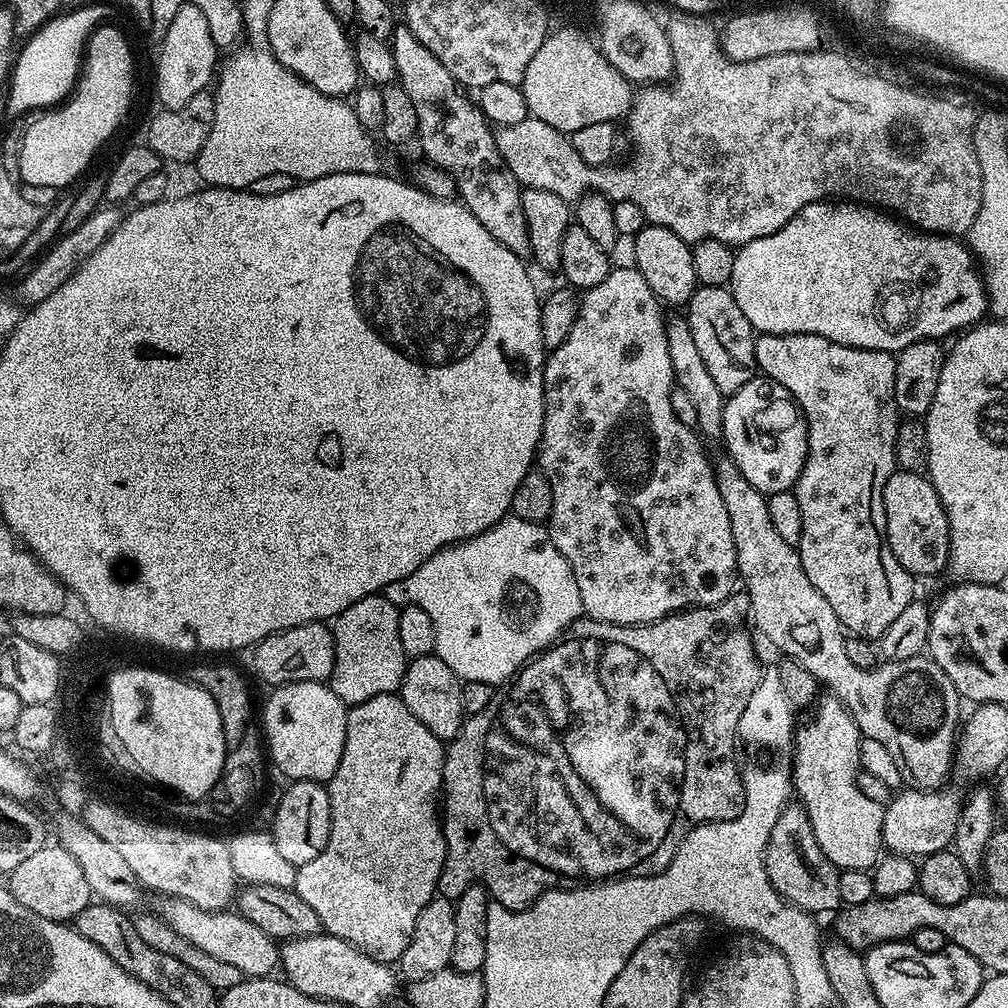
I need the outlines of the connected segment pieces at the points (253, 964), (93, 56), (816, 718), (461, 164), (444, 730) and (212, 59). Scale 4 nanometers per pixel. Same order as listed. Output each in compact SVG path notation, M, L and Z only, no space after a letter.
M169 896L159 901L158 915L170 928L178 933L186 941L206 951L211 957L218 958L227 965L238 966L246 978L268 978L272 972L281 967L280 944L267 936L254 922L250 922L241 916L239 911L225 910L223 912L211 912L194 906L194 902L186 902L182 898Z
M100 26L92 32L83 51L82 71L74 91L59 106L37 115L32 125L23 129L19 162L19 179L35 187L52 187L64 190L84 172L84 167L96 156L96 151L116 132L132 104L132 48L116 28Z
M831 694L817 699L808 721L794 732L796 757L790 763L795 795L814 826L820 852L832 865L843 870L871 870L876 867L884 848L882 822L885 805L874 802L859 786L856 778L861 771L861 734L854 718Z
M398 26L392 32L390 47L394 54L394 66L399 87L410 94L410 102L414 102L414 114L418 114L418 126L415 139L420 140L420 148L424 151L423 159L440 168L450 178L454 178L459 199L464 207L470 209L474 218L506 246L506 250L514 250L521 258L531 257L530 234L526 230L526 214L522 214L522 187L511 170L504 164L495 146L493 129L480 113L479 107L471 99L464 97L465 89L451 76L450 71L430 52L407 26Z
M435 654L431 656L414 656L407 661L404 677L398 689L401 702L442 742L451 742L459 734L464 724L466 713L463 708L462 681L459 676L442 662L442 658Z
M184 3L170 21L170 30L158 41L160 53L156 56L156 96L160 99L159 107L181 108L194 98L194 94L205 91L213 83L218 72L218 49L210 38L210 26L198 6Z

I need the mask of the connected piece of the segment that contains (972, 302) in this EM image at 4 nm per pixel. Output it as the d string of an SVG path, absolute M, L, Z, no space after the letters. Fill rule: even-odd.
M821 202L806 206L782 230L766 234L766 238L754 238L754 242L739 245L734 258L734 274L730 281L730 291L734 302L742 309L742 314L760 334L818 334L830 338L830 342L845 344L851 348L865 348L879 352L898 353L906 346L919 340L943 341L944 336L963 333L981 323L988 312L988 292L984 288L984 278L977 261L967 243L954 236L942 236L930 232L921 232L907 223L901 222L895 215L875 206L865 206L859 202Z

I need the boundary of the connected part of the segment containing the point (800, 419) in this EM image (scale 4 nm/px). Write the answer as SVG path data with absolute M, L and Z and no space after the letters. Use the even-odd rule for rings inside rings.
M757 374L727 397L722 444L728 447L727 455L742 470L750 486L765 494L786 492L795 489L806 462L808 424L803 410L783 386Z

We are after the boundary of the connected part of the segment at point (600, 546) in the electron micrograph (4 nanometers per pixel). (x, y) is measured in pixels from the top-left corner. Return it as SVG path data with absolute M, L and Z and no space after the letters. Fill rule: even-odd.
M635 266L613 267L608 276L598 282L598 286L587 289L580 296L578 318L566 342L562 342L560 348L551 349L544 362L544 429L538 449L538 464L546 478L550 478L550 490L554 490L554 506L546 527L554 546L558 546L560 553L570 562L570 570L574 574L574 582L578 582L582 598L583 615L611 624L653 624L686 608L708 608L711 604L721 604L733 595L735 588L732 587L738 584L730 514L726 514L726 502L722 502L722 494L718 494L713 465L710 460L708 464L701 437L685 424L680 424L670 407L674 377L670 346L666 344L667 329L665 309L650 286L646 286L646 278L642 278Z

